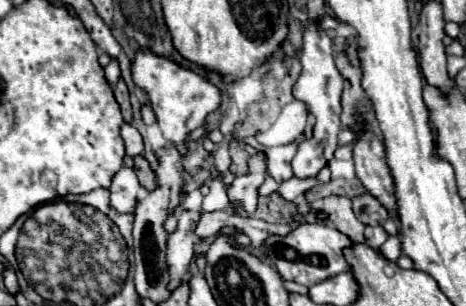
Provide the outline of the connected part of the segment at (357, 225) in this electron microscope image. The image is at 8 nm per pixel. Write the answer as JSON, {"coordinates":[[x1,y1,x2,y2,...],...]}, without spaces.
{"coordinates":[[326,196,320,200,320,206,328,212,330,222,346,234,352,242,364,240,364,224,354,216,352,202,346,196]]}

